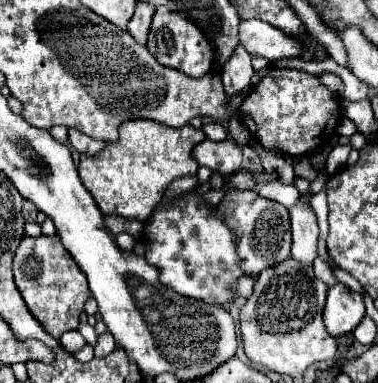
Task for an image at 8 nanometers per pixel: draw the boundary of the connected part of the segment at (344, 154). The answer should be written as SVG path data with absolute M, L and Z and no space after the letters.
M350 144L348 146L336 146L332 152L330 152L330 156L328 156L328 160L326 160L326 170L328 170L328 174L336 174L338 170L342 170L344 166L346 166L346 158L348 158L348 154L350 154Z

